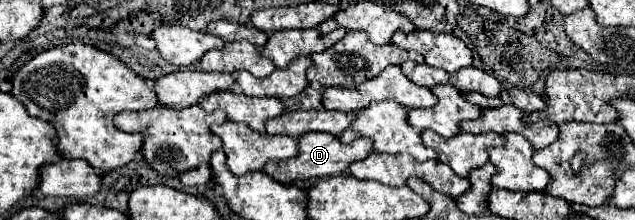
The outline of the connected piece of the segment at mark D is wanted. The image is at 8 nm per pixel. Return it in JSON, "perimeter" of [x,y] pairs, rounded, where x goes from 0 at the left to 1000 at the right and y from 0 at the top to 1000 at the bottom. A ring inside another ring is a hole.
{"perimeter":[[[480,605],[471,623],[471,695],[458,723],[430,723],[417,750],[417,786],[424,786],[430,814],[443,823],[443,832],[465,832],[465,823],[477,823],[477,814],[493,814],[493,805],[521,805],[521,795],[537,795],[550,768],[550,750],[556,732],[575,723],[581,714],[581,695],[587,695],[587,641],[584,632],[559,632],[553,650],[537,650],[528,614],[521,605]]]}

